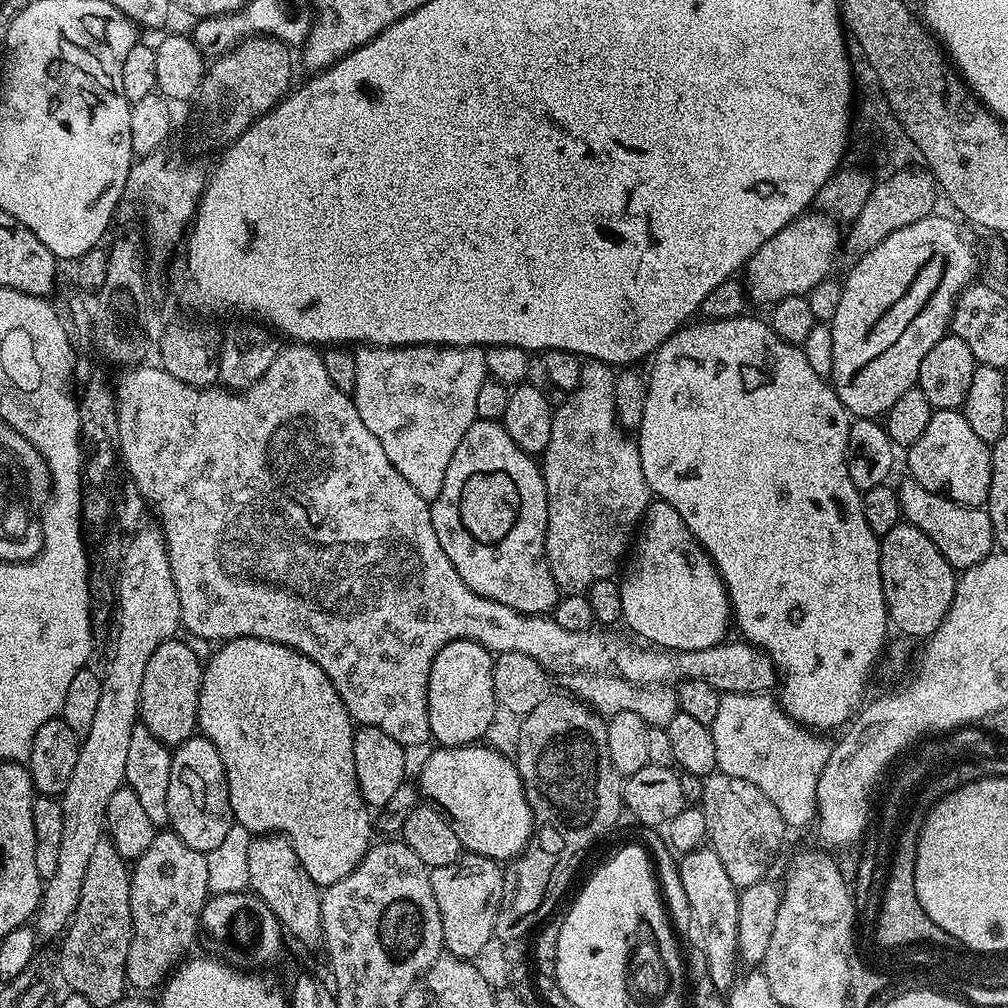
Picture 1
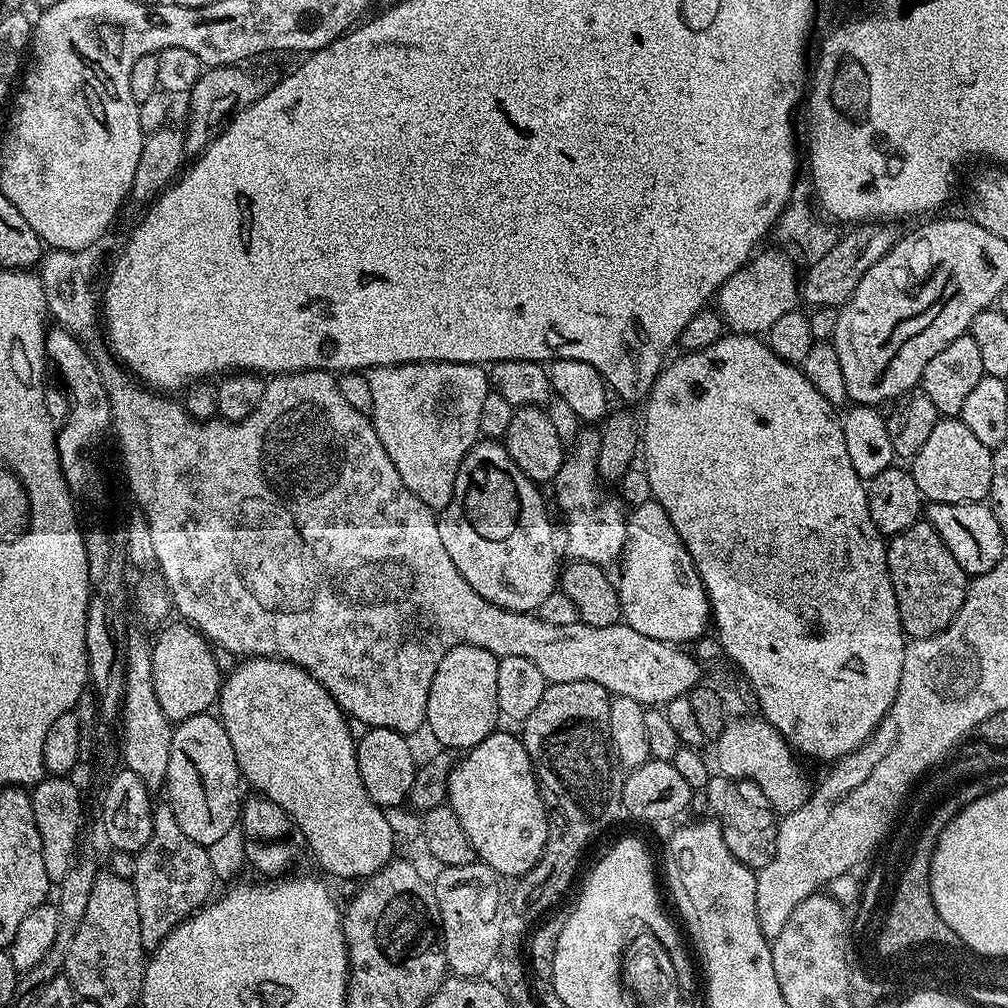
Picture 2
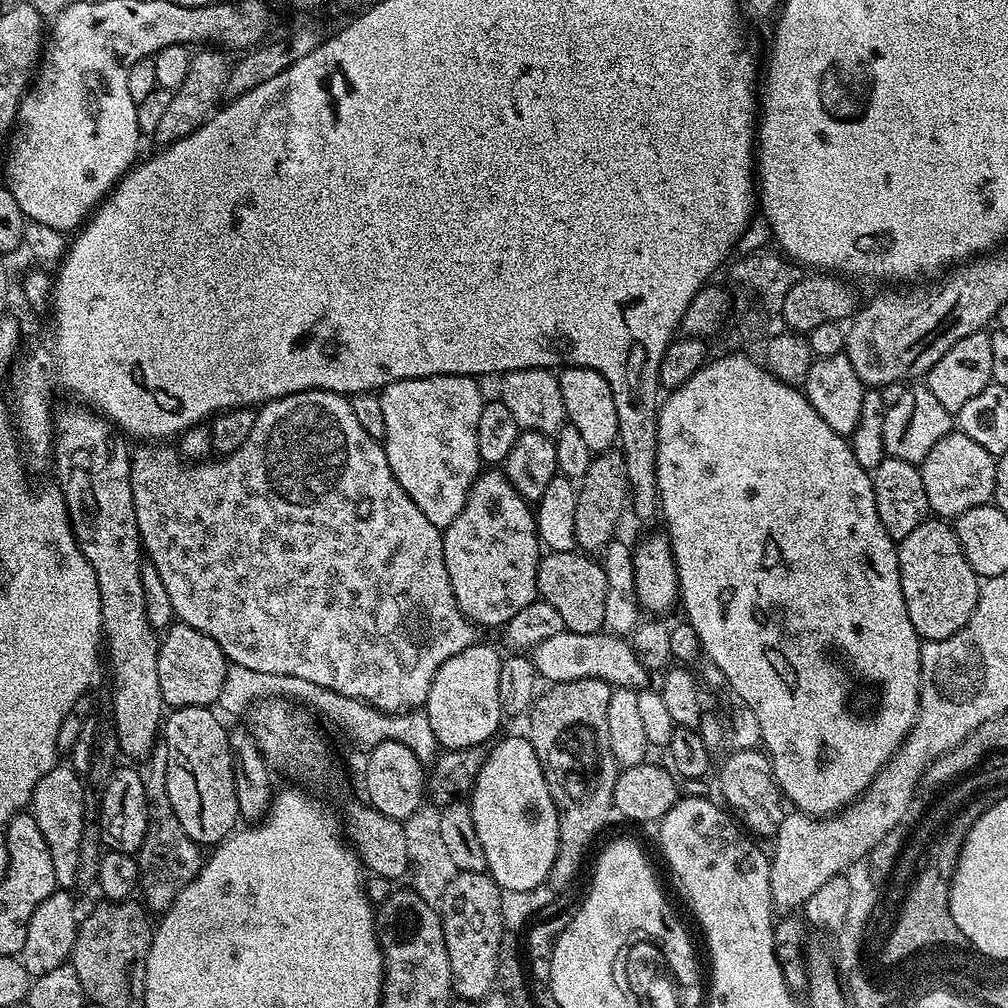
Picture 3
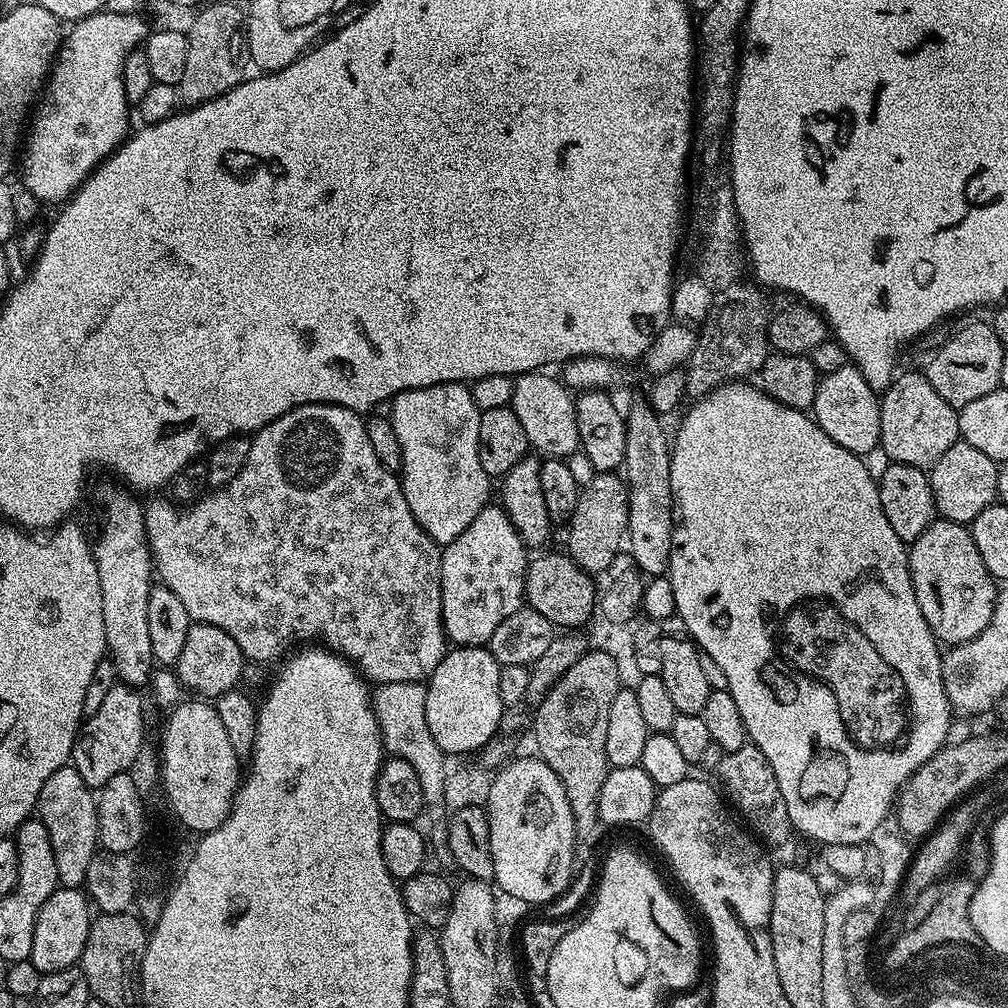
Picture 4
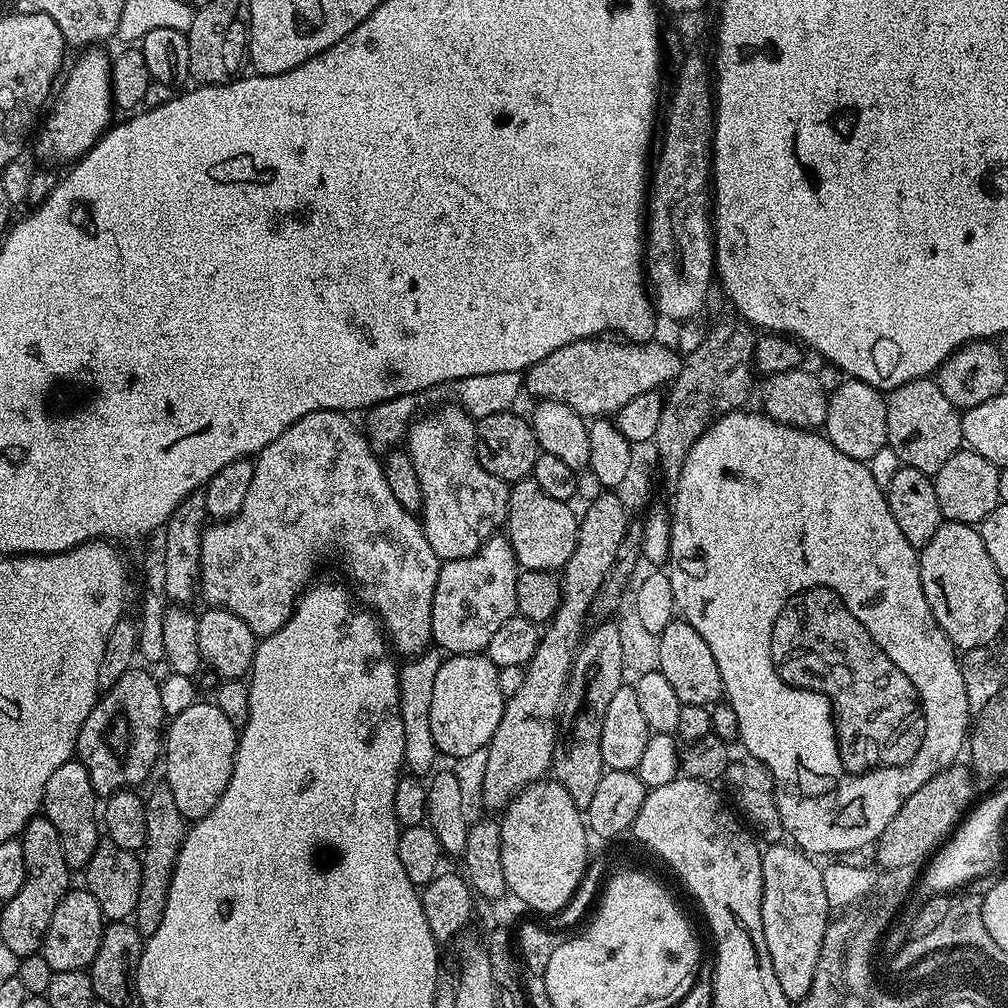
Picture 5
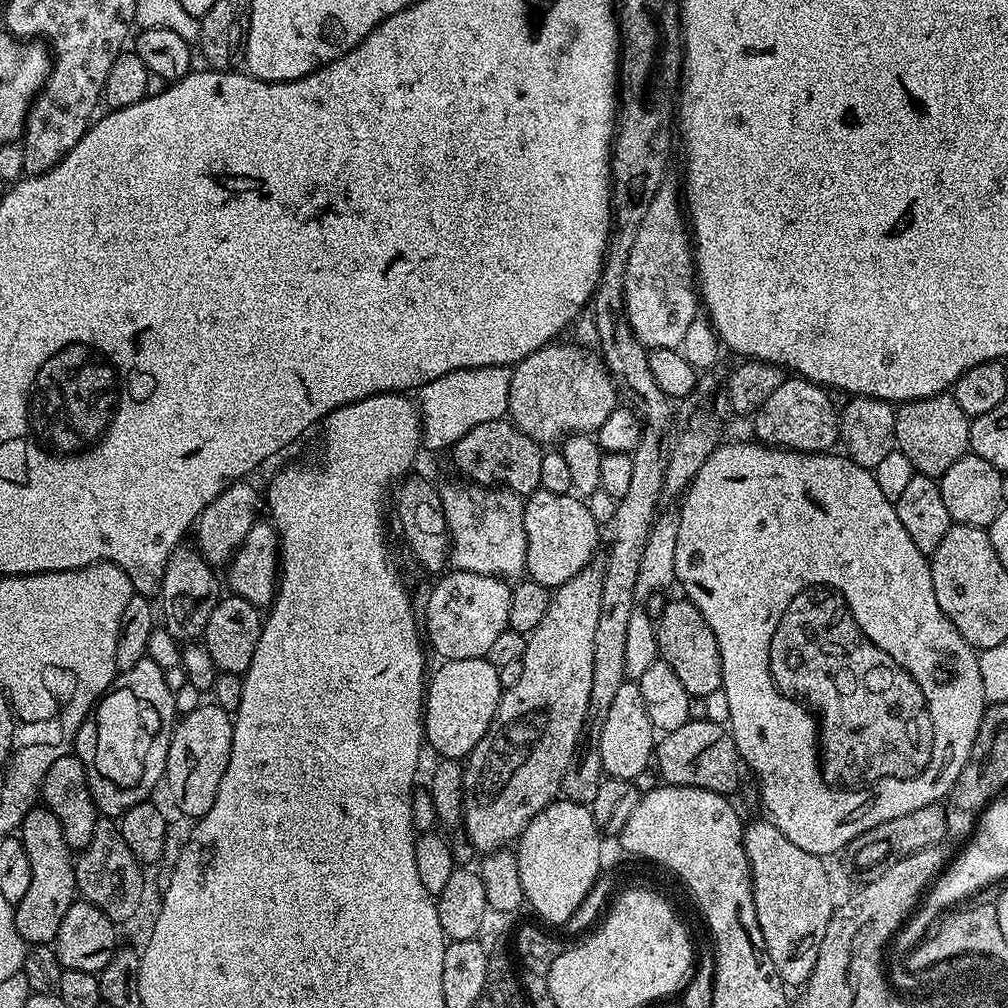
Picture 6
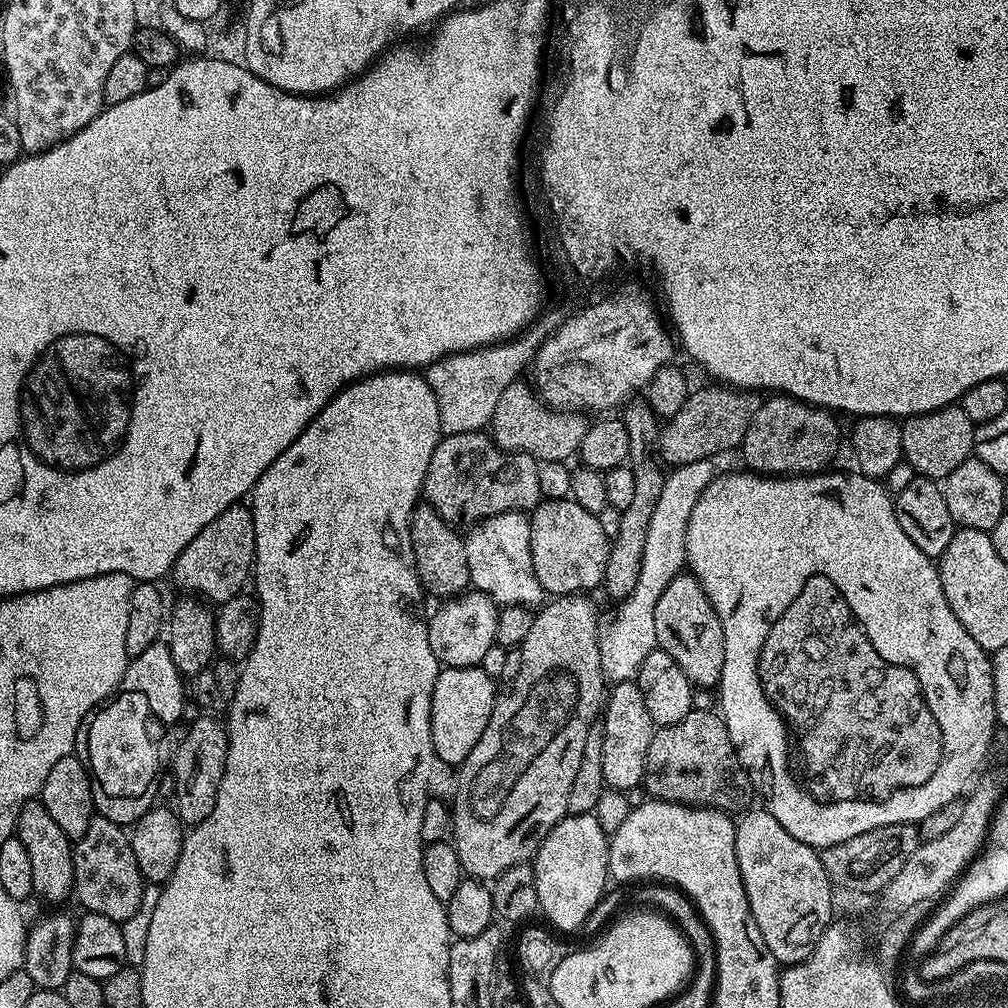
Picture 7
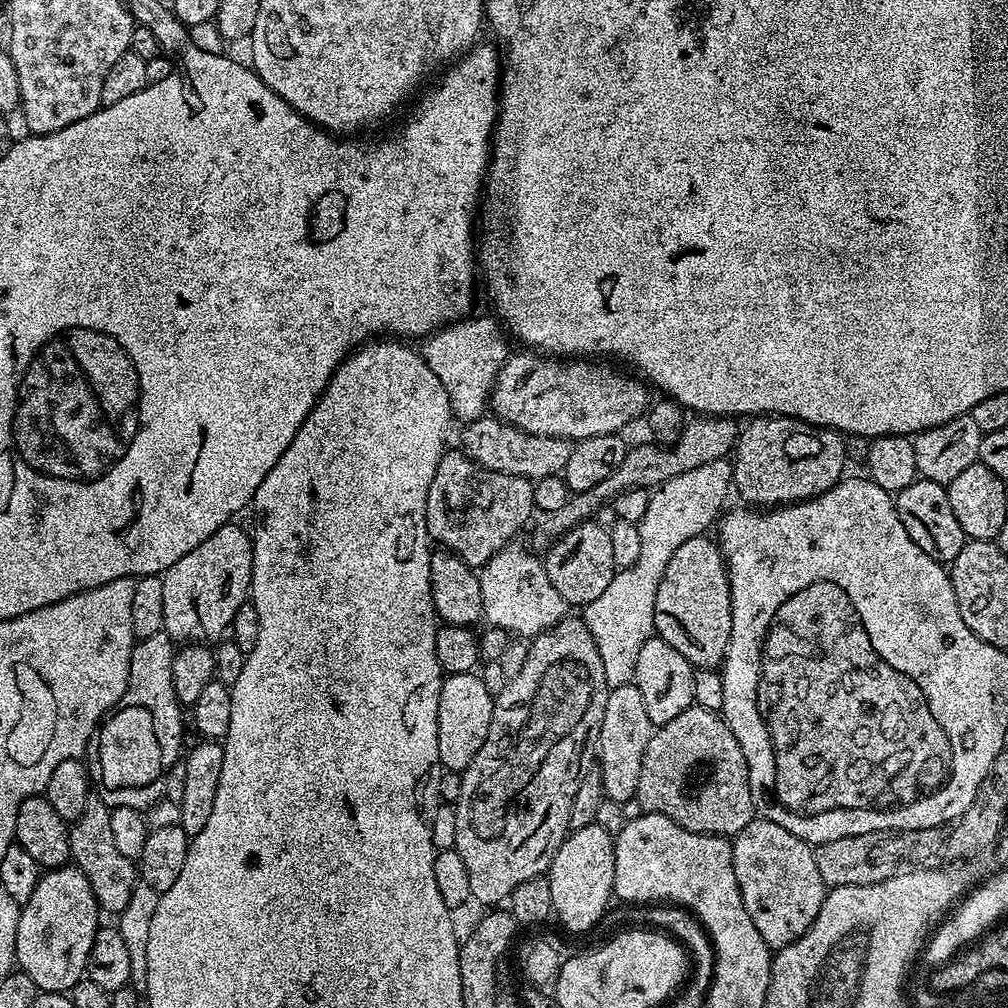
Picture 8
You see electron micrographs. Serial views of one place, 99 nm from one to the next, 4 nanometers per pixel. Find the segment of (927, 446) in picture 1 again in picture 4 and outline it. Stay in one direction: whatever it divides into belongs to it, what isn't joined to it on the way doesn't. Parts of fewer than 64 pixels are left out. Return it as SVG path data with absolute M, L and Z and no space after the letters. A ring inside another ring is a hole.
M957 442L938 458L938 462L930 469L932 493L936 503L937 513L943 519L953 520L965 526L971 525L973 520L986 510L997 499L996 487L998 486L997 461L986 458L974 446Z

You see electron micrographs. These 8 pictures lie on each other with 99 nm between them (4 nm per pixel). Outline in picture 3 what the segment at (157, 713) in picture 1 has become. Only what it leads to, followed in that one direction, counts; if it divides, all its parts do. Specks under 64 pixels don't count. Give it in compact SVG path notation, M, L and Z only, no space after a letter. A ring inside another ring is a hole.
M173 623L163 633L158 650L158 686L162 686L162 698L169 709L215 705L226 682L230 665L224 652L202 630L194 630L189 624Z

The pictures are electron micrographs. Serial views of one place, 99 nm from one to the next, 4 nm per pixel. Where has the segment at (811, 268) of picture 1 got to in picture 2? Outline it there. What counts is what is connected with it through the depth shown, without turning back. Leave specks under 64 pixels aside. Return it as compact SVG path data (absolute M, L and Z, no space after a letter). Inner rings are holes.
M761 251L753 255L752 259L739 268L733 276L726 278L726 282L716 293L715 307L724 319L725 325L733 333L759 337L768 333L770 326L774 326L774 322L778 322L782 314L791 312L797 307L802 296L798 287L798 272L796 276L797 261L787 251L776 251L780 252Z

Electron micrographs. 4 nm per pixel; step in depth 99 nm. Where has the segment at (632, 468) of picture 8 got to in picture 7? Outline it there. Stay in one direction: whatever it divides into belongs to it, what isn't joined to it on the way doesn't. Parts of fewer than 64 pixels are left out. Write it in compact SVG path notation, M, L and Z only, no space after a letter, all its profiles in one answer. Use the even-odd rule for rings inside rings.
M719 382L711 386L713 388L689 391L685 405L659 429L658 456L665 465L677 466L716 458L719 452L739 449L740 443L744 441L746 430L760 409L761 393L725 386Z

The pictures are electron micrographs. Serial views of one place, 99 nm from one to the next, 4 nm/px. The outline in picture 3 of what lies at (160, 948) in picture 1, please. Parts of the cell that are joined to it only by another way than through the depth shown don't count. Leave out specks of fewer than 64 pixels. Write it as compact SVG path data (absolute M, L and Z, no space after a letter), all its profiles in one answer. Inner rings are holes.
M162 742L152 747L152 755L146 761L143 769L144 789L146 790L146 802L148 803L148 829L146 838L142 842L138 853L140 878L139 895L143 903L153 913L163 914L168 907L178 898L178 894L200 872L202 863L201 845L195 844L182 830L182 822L178 822L178 814L174 814L174 806L170 806L170 794L166 790L166 774L170 763L170 754Z

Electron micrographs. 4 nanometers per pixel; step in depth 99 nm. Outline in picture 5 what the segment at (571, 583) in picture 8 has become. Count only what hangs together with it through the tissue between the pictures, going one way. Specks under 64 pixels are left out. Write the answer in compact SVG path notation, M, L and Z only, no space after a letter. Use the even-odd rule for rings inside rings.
M532 478L515 481L509 487L506 535L521 569L543 572L563 569L570 554L574 554L578 534L578 516L572 513L572 506L569 501L550 498Z

